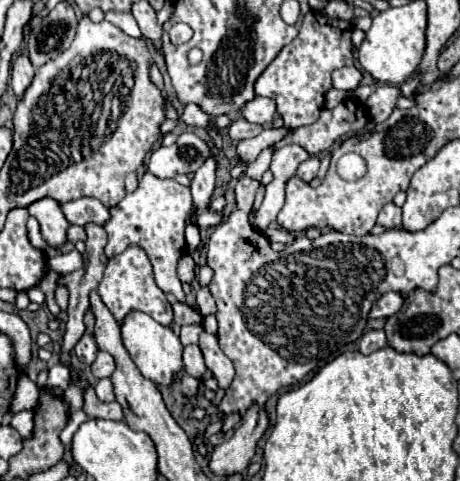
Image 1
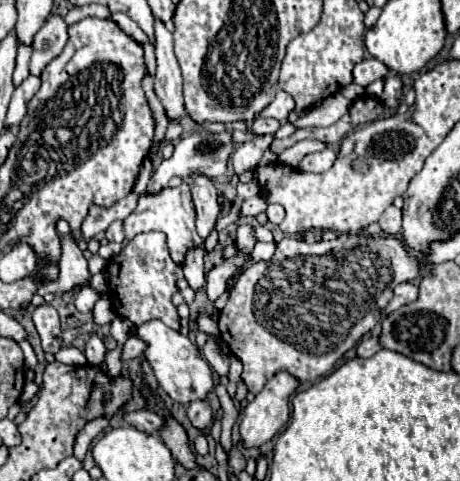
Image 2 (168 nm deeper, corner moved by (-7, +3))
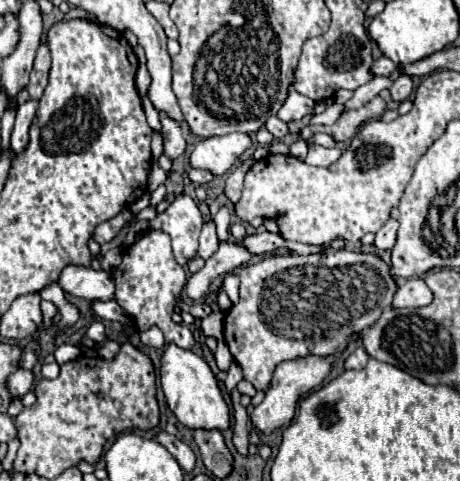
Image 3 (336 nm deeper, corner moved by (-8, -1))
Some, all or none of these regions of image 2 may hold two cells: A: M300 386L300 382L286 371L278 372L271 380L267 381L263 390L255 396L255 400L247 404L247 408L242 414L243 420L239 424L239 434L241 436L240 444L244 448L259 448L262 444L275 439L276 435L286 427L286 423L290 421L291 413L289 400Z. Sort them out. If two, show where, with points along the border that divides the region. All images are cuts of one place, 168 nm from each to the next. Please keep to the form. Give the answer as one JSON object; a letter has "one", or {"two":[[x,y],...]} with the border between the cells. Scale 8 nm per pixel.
{"A":"one"}

